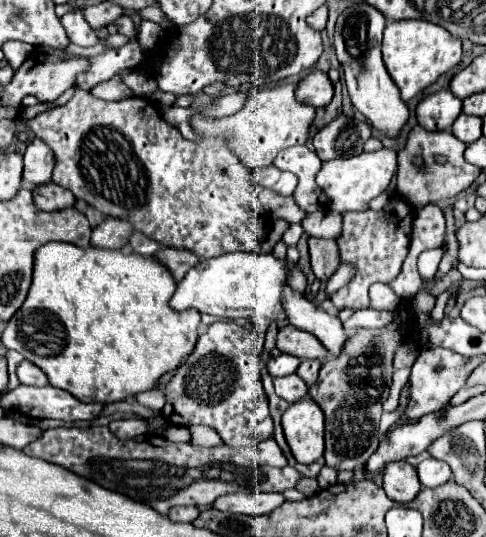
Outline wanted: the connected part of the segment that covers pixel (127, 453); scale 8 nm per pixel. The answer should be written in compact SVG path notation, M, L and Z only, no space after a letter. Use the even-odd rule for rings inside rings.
M108 426L44 430L38 440L24 448L24 454L58 464L108 490L122 492L136 502L148 504L160 514L168 514L168 510L174 506L210 508L216 498L234 492L284 492L294 488L302 476L292 466L270 468L254 464L252 482L252 462L226 444L198 448L194 444L168 442L158 434L142 434L132 440L118 440L108 430Z

